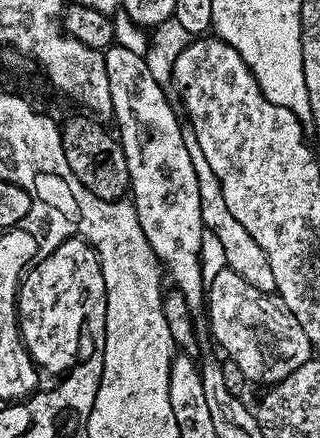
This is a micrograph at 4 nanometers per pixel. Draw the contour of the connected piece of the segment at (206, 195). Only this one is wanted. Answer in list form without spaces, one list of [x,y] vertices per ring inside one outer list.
[[[184,128],[183,138],[185,147],[189,147],[189,159],[193,159],[193,171],[197,171],[197,187],[201,191],[203,224],[210,233],[217,235],[217,239],[221,239],[221,247],[225,247],[227,268],[237,271],[237,275],[241,275],[241,279],[245,279],[245,283],[257,287],[257,291],[274,294],[273,267],[269,267],[269,259],[265,255],[265,251],[261,251],[261,247],[257,247],[257,243],[251,238],[249,231],[245,231],[245,227],[241,227],[241,223],[237,223],[237,219],[233,219],[233,215],[225,207],[219,180],[217,175],[213,175],[213,167],[209,167],[209,159],[205,159],[205,155],[201,151],[201,143],[197,143],[194,129]]]

